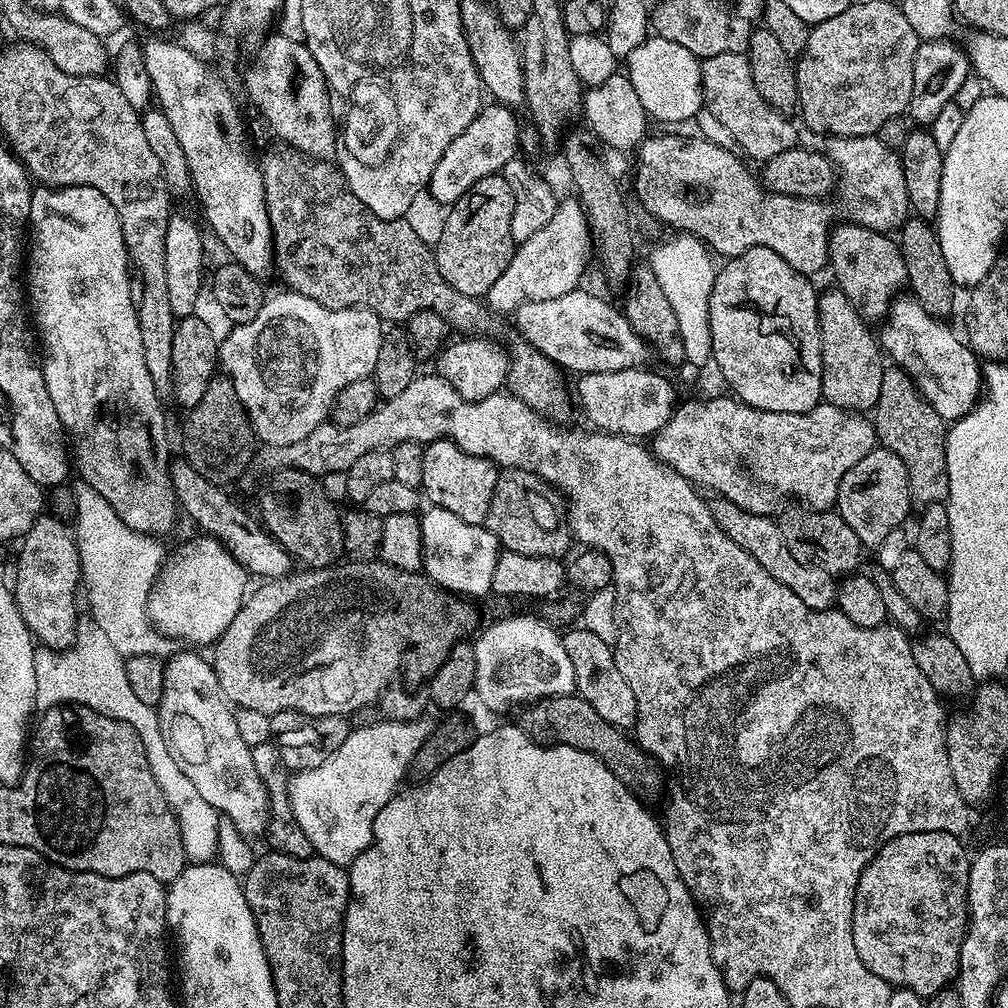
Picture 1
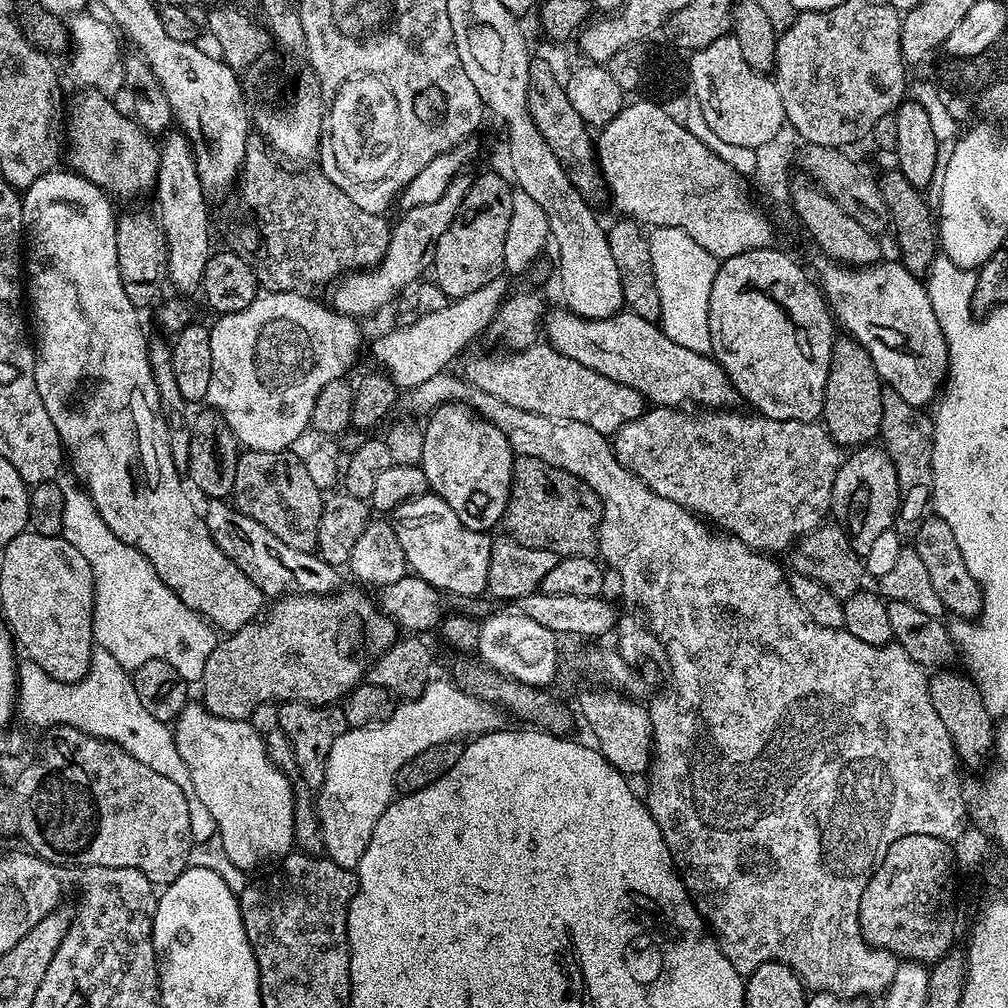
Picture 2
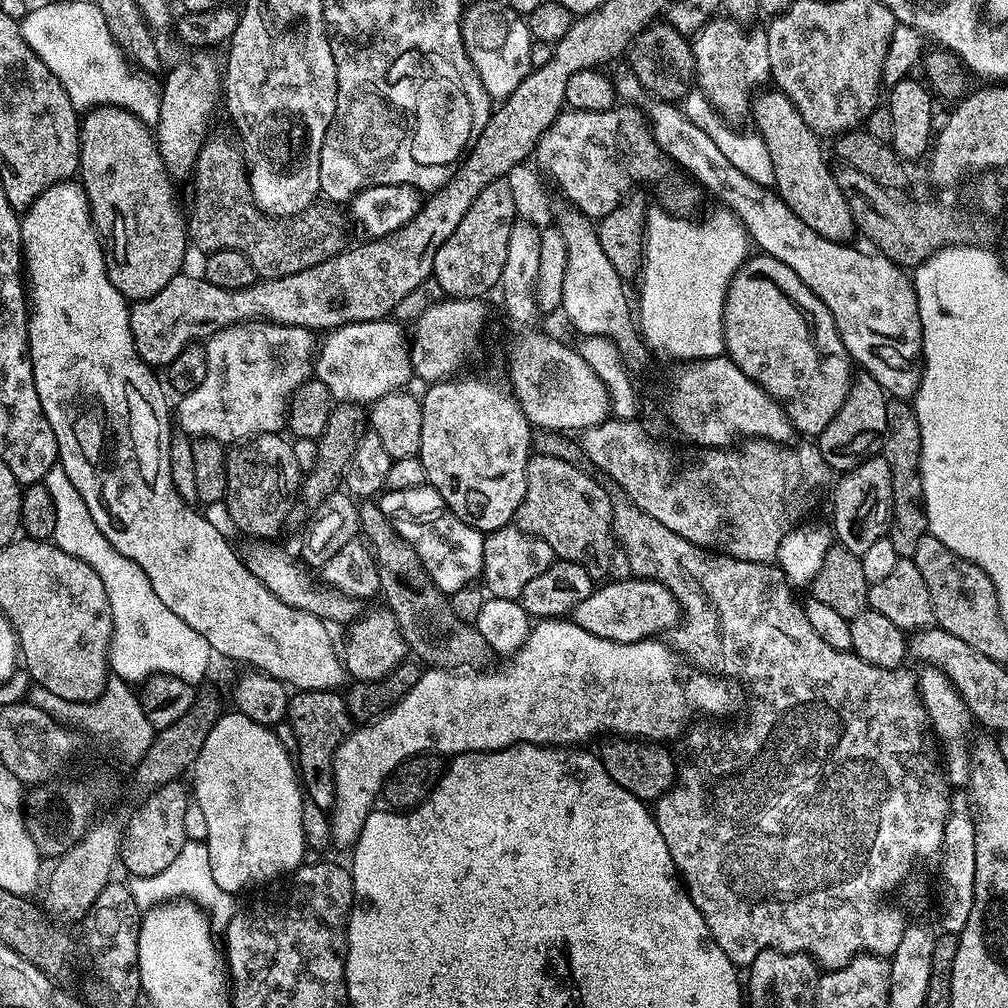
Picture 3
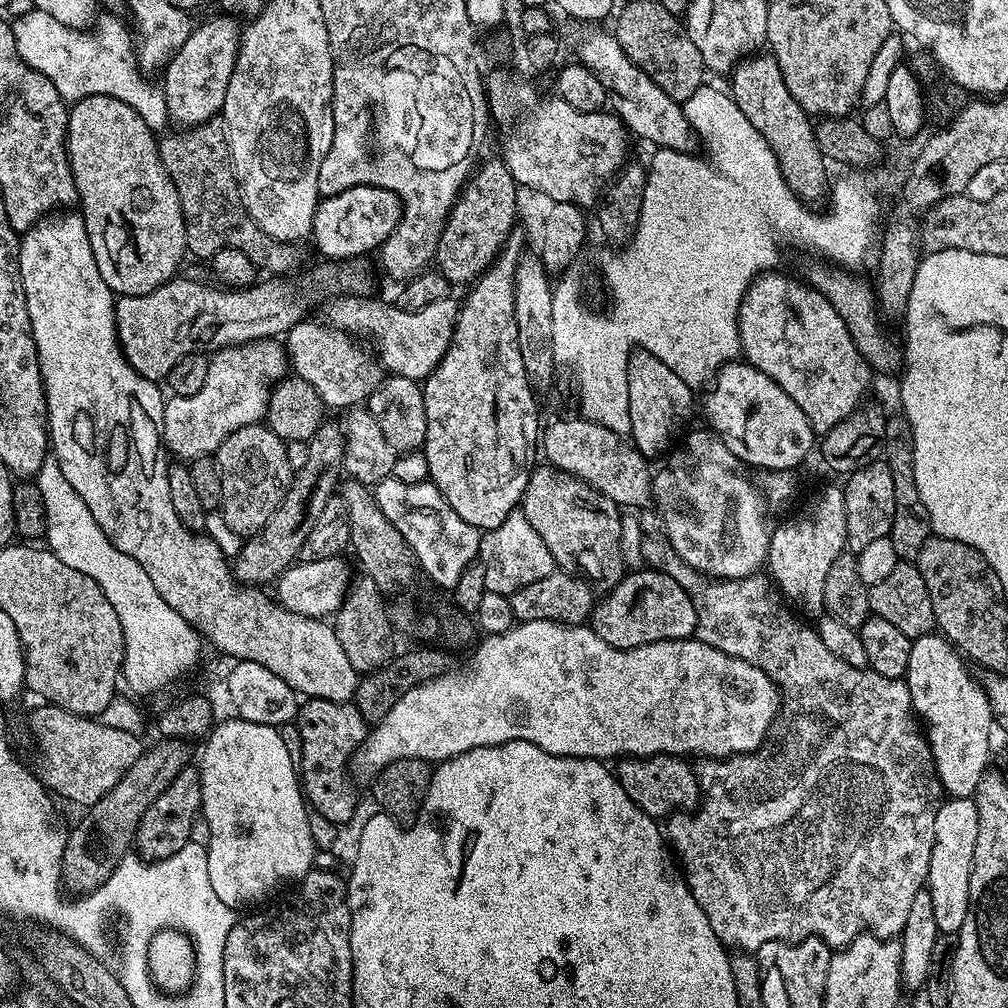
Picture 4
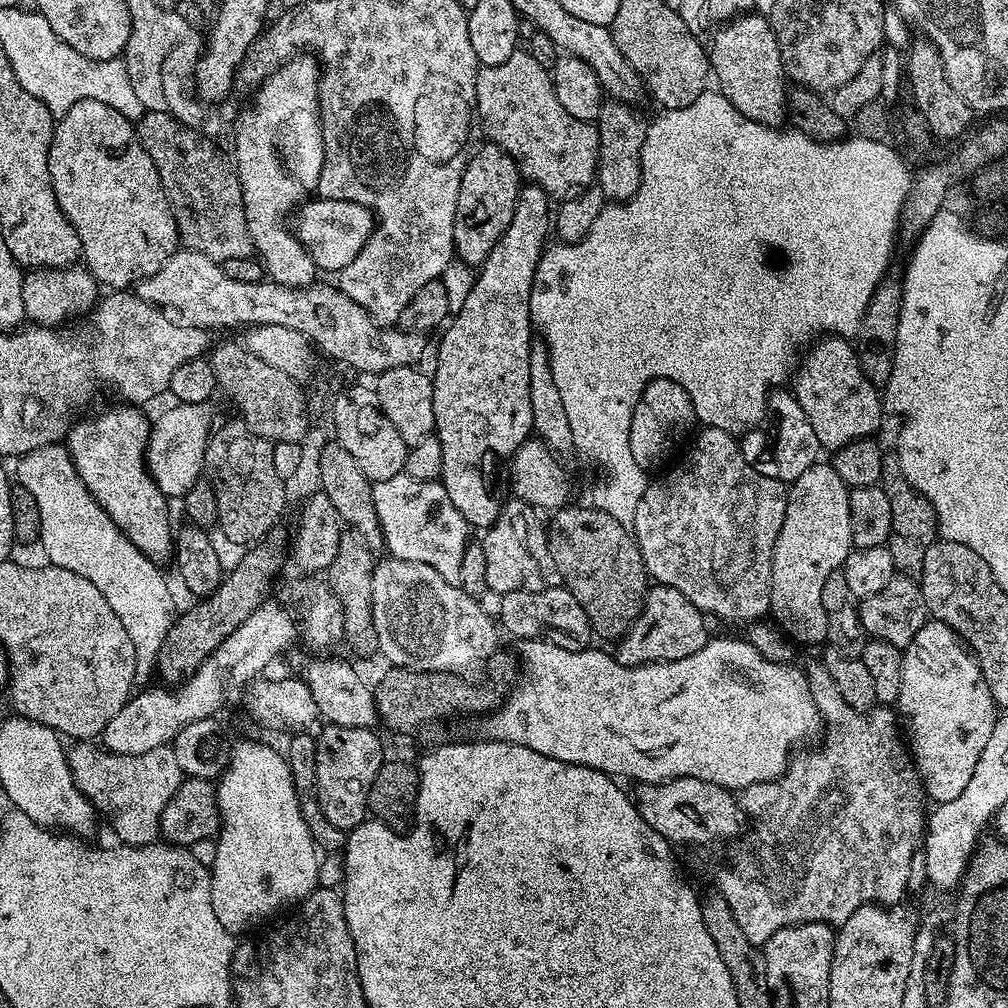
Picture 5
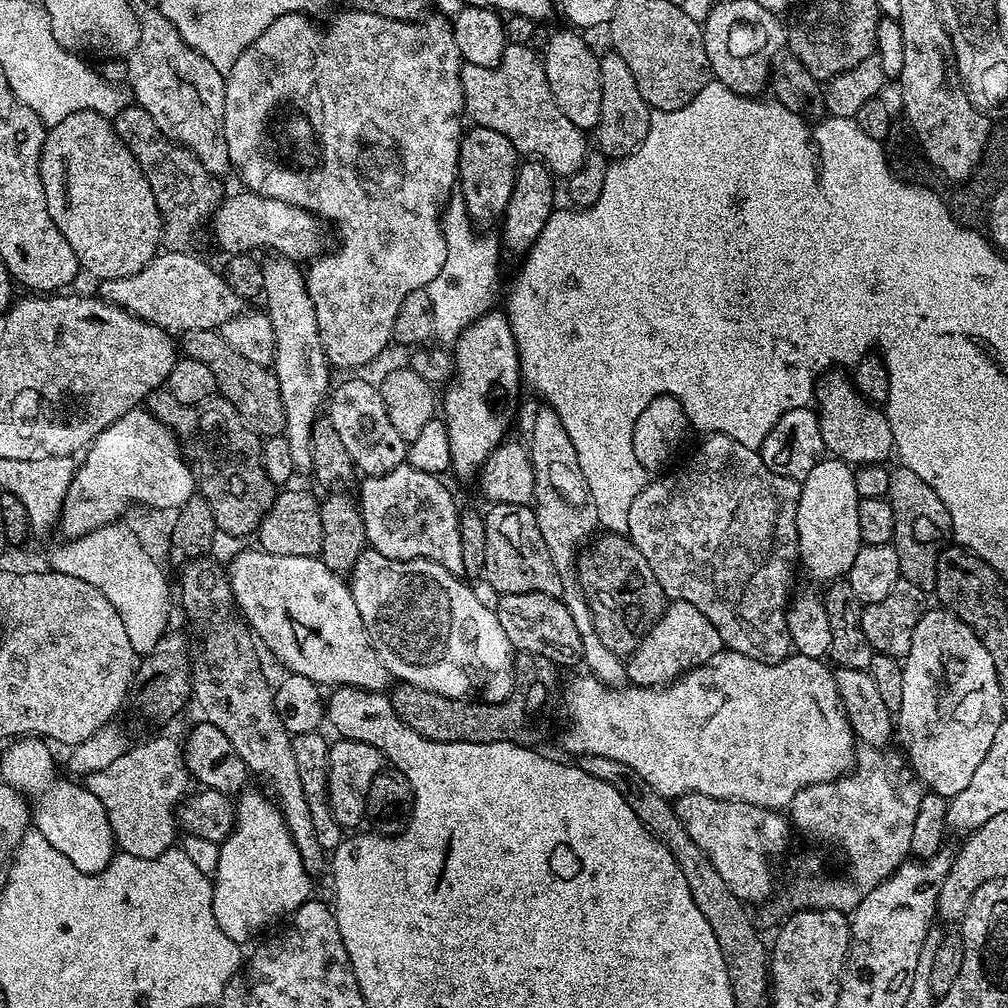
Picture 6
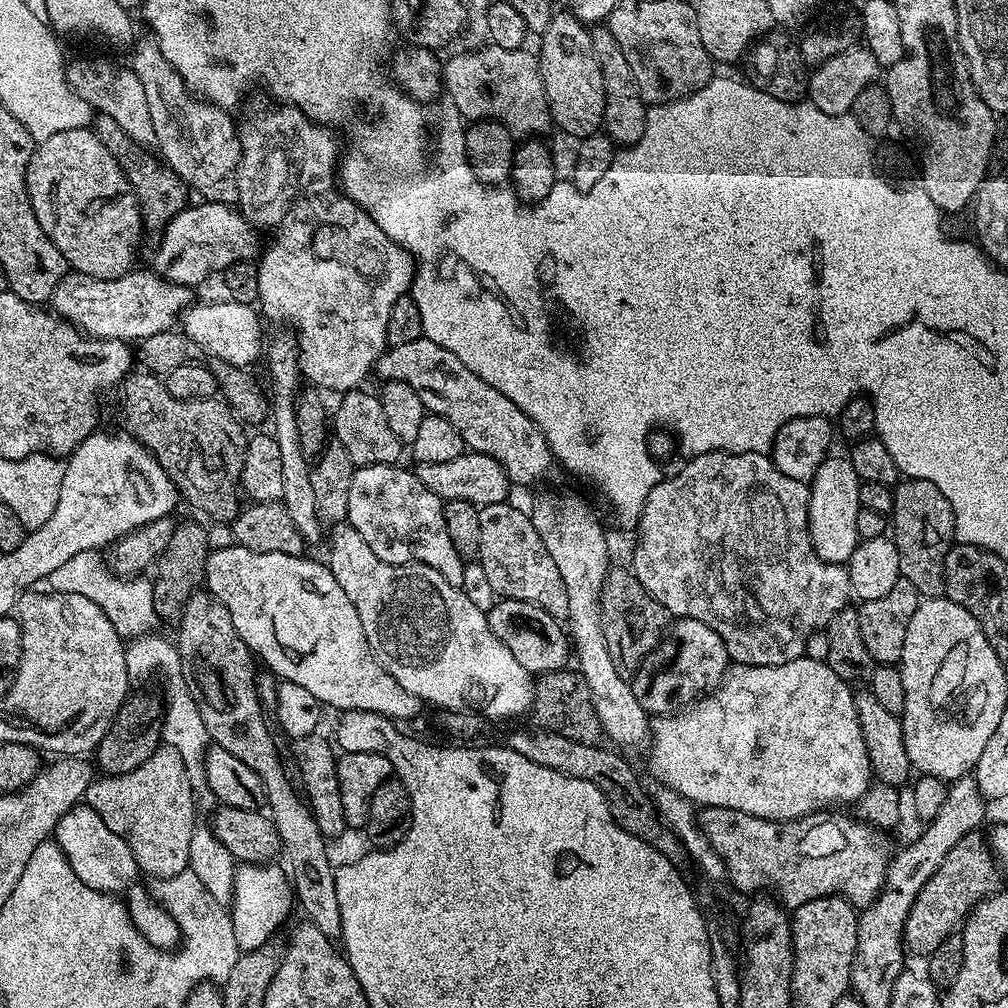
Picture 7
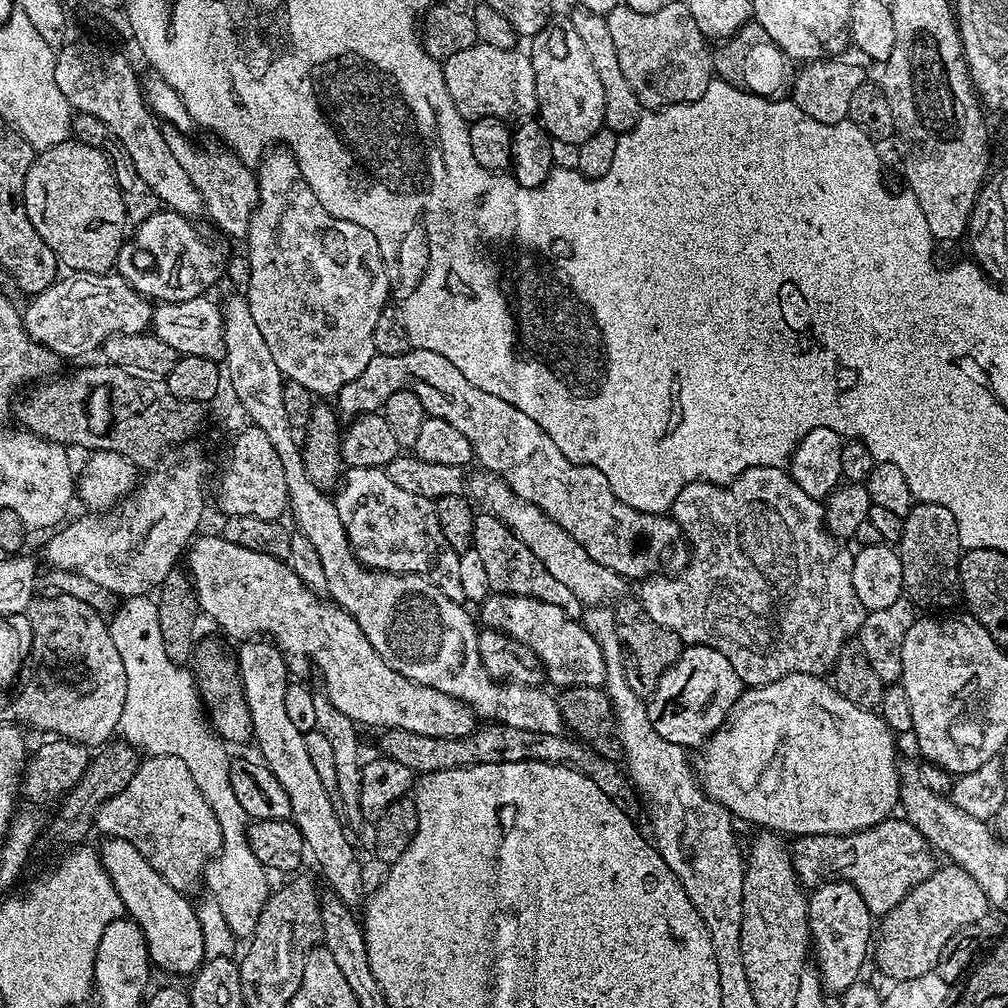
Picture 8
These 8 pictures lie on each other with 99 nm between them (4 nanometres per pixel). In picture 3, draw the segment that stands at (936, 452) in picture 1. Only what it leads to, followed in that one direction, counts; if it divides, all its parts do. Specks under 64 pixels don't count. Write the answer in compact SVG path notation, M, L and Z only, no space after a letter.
M888 400L886 406L888 430L884 433L882 455L890 466L892 479L892 522L888 530L894 550L902 558L910 558L918 550L918 538L929 535L928 519L924 509L924 491L920 481L920 447L922 434L918 426L916 409L908 400Z

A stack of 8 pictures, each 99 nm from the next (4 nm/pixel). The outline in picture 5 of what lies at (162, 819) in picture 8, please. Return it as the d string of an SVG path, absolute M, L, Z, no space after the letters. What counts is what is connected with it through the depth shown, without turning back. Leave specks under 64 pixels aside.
M76 742L73 743L72 749L67 749L68 770L76 788L87 798L89 804L99 815L101 812L108 819L108 824L116 831L116 836L120 839L117 841L121 845L143 848L157 843L160 836L160 815L166 802L170 802L170 798L176 793L182 779L178 758L174 758L171 747L146 750L137 756L126 756L119 752L109 752L100 746L95 748L92 744L95 743Z

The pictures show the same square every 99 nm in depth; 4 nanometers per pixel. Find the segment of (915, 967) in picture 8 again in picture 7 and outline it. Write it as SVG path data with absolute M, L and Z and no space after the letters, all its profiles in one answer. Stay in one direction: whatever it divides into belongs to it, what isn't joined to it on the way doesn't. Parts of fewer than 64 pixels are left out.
M975 831L957 842L950 854L946 854L942 866L916 896L916 902L904 927L904 943L909 953L921 952L921 957L927 958L934 950L938 950L945 938L953 935L963 925L968 913L977 903L978 896L972 893L972 887L975 884L991 882L997 865L985 837L983 840L980 835L979 831Z

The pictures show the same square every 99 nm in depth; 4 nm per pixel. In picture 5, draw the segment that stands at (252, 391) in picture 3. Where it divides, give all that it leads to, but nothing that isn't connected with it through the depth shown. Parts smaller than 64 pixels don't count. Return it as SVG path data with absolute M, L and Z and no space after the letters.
M204 404L171 405L151 425L148 433L146 463L152 478L165 497L183 496L191 484L196 483L204 467L204 451L213 431L212 416Z

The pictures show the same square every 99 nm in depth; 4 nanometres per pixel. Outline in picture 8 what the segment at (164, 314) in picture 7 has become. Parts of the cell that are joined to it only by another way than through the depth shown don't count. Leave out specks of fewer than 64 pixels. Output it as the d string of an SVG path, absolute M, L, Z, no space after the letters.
M72 272L59 277L49 288L27 301L26 327L32 340L46 346L57 356L80 356L83 352L97 351L98 346L112 336L125 336L135 332L144 332L152 323L153 305L145 297L132 289L131 284L119 274L90 274L89 272Z

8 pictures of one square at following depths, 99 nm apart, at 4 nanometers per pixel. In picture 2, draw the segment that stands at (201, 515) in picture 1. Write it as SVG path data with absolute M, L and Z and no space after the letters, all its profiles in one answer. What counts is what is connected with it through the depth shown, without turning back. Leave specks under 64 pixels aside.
M211 500L206 504L203 518L211 537L220 550L268 598L283 595L331 595L340 587L341 572L335 565L327 563L316 552L296 550L274 537L260 522L242 514L231 503Z

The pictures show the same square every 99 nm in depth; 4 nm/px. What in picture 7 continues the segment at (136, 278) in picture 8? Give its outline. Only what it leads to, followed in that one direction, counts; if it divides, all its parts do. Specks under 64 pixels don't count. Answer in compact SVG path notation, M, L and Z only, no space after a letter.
M207 203L184 207L167 225L165 225L160 237L160 249L156 252L155 267L173 283L185 286L197 286L207 278L211 272L223 273L224 269L236 260L243 260L249 254L252 244L252 228L236 212L231 212L227 203Z

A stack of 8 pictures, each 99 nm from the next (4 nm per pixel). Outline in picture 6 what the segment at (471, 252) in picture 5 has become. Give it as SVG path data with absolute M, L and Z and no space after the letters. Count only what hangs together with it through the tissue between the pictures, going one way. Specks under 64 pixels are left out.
M478 124L460 138L458 161L458 192L464 195L462 207L473 221L488 220L492 212L503 214L510 202L510 194L518 167L518 153L512 143L498 130Z

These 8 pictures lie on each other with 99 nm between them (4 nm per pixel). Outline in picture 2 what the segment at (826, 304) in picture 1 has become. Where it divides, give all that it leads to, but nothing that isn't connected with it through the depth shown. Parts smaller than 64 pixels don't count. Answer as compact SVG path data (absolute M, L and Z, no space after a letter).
M847 334L841 337L841 340L839 337L832 346L822 423L829 438L839 444L841 449L855 450L861 446L871 445L880 435L882 381L874 370L870 354L866 354L864 347Z

